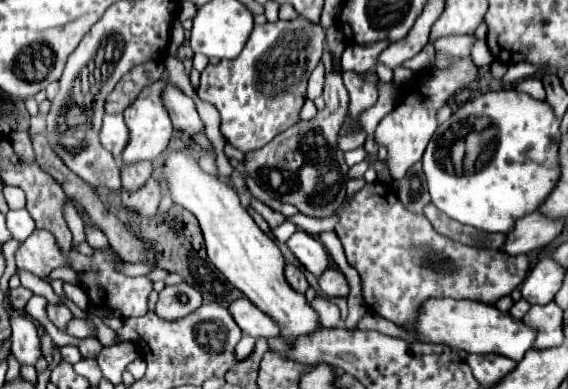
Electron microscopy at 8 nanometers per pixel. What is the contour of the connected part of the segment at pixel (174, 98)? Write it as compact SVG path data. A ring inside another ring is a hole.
M170 82L168 86L164 88L164 104L168 108L168 114L172 118L172 124L174 124L174 130L182 132L184 136L192 138L196 134L204 134L204 124L196 112L196 106L194 106L194 100L184 96L178 88L174 88Z

